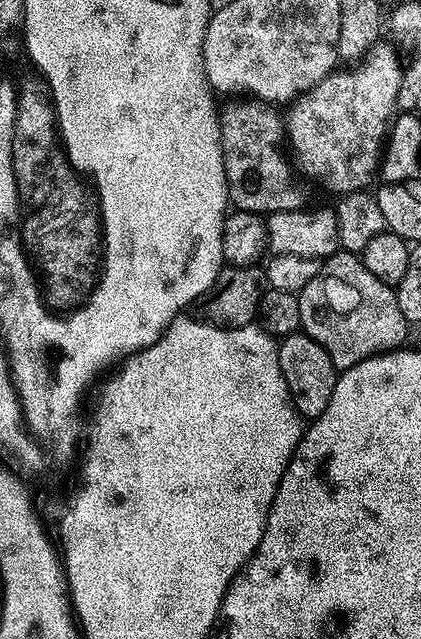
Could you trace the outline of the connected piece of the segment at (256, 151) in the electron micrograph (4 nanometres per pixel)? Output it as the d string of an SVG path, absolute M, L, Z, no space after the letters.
M268 103L245 104L224 108L219 115L225 186L230 202L237 209L262 215L306 208L305 189L293 174L295 165L287 152L287 125L282 114L280 117L277 114L280 112Z

